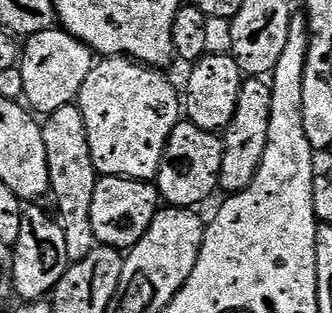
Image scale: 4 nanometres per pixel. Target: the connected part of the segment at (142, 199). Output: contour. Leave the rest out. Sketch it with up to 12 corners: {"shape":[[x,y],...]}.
{"shape":[[101,177],[90,220],[97,243],[131,250],[161,202],[152,182]]}

